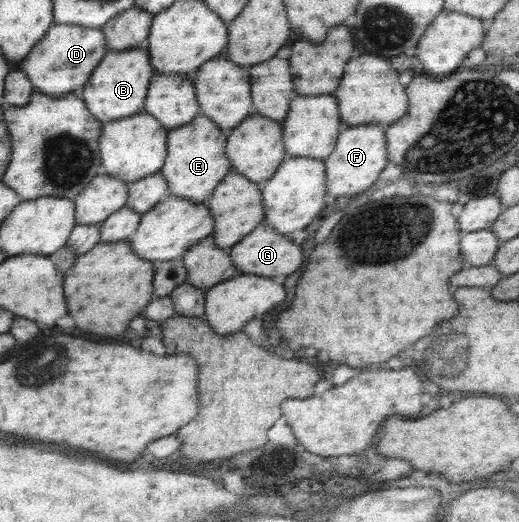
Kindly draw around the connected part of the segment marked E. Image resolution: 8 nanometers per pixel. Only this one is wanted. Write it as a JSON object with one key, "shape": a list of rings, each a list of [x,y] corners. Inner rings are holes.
{"shape":[[[202,115],[185,126],[169,130],[167,156],[158,173],[167,181],[170,195],[201,204],[210,198],[214,188],[226,175],[232,173],[231,163],[225,152],[226,142],[227,135],[218,124]]]}

